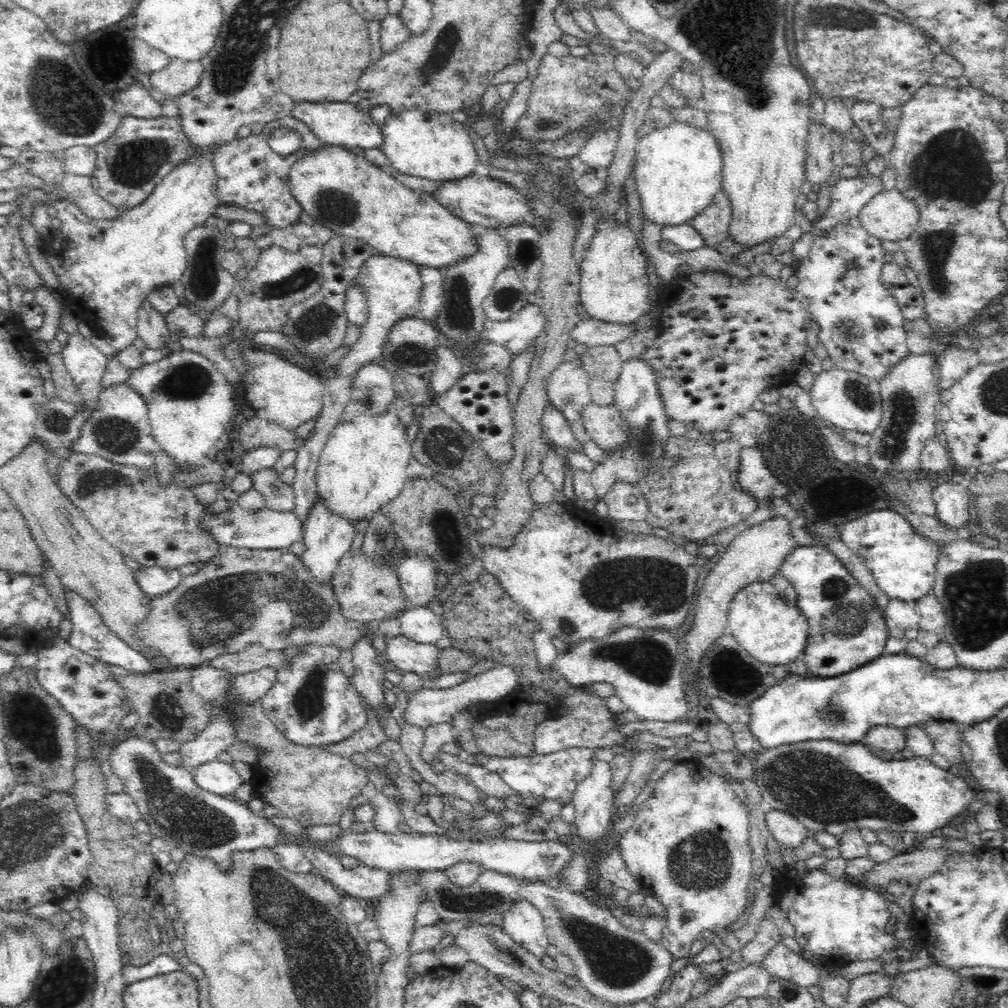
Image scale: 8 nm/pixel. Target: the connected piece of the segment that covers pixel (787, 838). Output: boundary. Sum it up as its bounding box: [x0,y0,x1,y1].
[765,809,811,850]

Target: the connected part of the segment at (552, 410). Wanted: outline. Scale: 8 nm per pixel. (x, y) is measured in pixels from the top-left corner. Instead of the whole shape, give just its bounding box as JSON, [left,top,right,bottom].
[540,404,582,452]

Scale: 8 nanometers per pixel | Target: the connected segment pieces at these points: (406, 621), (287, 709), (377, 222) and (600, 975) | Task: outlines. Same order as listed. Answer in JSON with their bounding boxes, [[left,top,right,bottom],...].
[[397,606,446,645],[261,644,368,747],[289,144,478,271],[417,870,674,1006]]

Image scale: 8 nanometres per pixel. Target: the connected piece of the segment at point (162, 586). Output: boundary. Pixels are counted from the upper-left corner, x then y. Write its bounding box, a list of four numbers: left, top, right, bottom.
[135,567,183,597]

